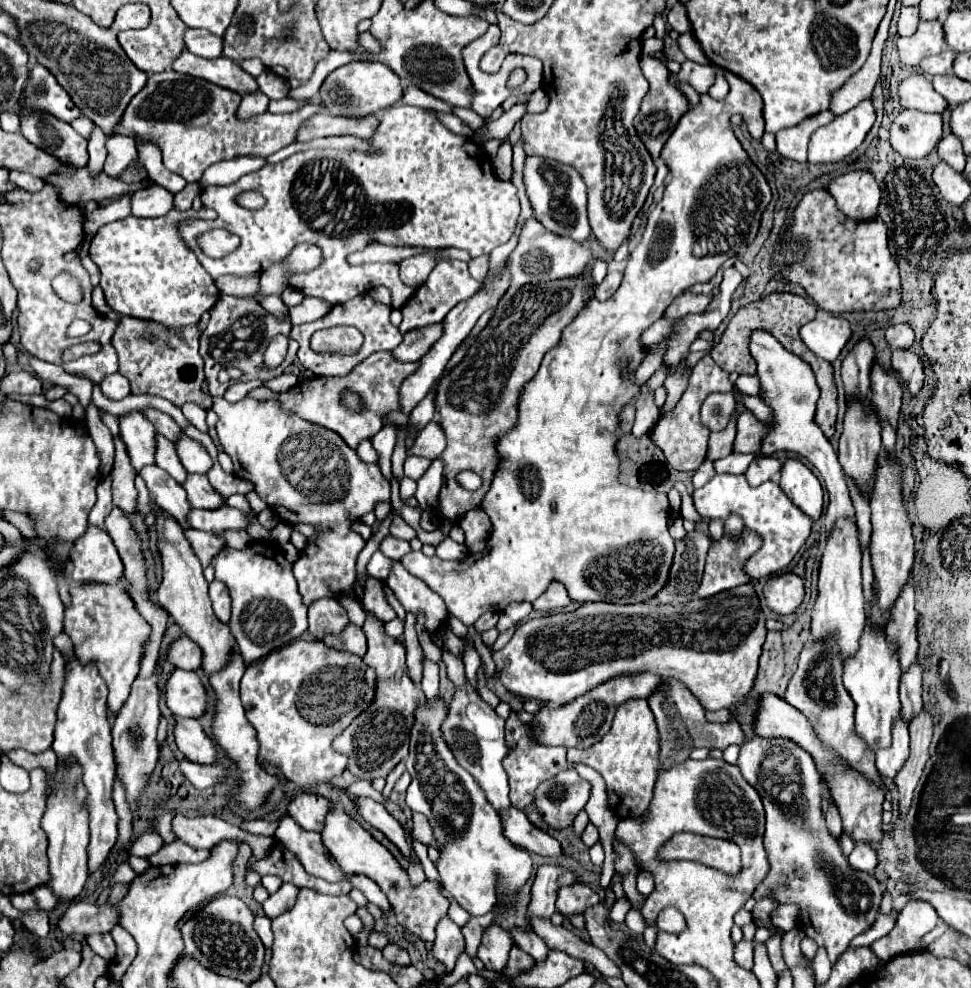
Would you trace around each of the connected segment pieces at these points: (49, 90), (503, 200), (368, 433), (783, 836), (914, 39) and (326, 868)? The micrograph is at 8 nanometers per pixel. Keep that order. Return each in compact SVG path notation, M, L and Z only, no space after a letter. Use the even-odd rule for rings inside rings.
M35 65L31 69L25 91L29 107L35 111L49 111L61 121L73 121L81 117L81 111L75 107L71 97L43 65Z
M397 103L397 105L391 107L391 109L382 110L379 121L381 121L381 123L379 123L379 129L375 129L373 137L369 139L369 143L371 143L371 153L349 151L347 155L343 155L343 157L339 157L339 159L333 159L333 149L309 149L309 151L303 151L303 153L295 153L295 155L291 155L289 159L285 159L285 161L281 161L281 163L265 165L263 169L241 177L237 183L231 183L231 185L225 185L225 187L207 187L207 189L203 189L203 195L201 195L201 197L203 197L203 205L215 209L215 211L217 211L217 219L213 221L185 220L181 222L179 224L179 231L183 243L197 255L199 263L205 267L205 271L207 271L213 279L217 279L217 277L221 277L221 275L251 275L251 273L261 273L261 271L265 271L267 267L271 267L273 263L279 263L295 245L299 245L299 243L313 243L313 245L317 245L319 249L323 249L323 267L321 267L321 271L307 273L305 277L293 277L293 279L291 279L291 285L293 285L293 287L301 289L305 295L319 297L319 299L325 299L325 301L337 305L337 303L345 303L345 301L349 301L349 299L353 299L353 297L357 297L357 295L363 295L363 293L371 291L371 289L377 287L377 285L385 285L385 287L389 287L391 293L393 293L393 303L391 303L391 305L393 305L395 309L401 309L403 303L411 297L411 293L413 293L415 289L401 283L401 279L399 279L399 265L387 265L387 263L381 263L381 265L349 265L349 263L347 263L347 257L349 257L351 253L363 251L365 245L371 243L371 241L379 241L379 243L383 243L383 245L409 245L409 247L427 247L427 249L457 247L457 249L465 249L471 257L479 257L479 255L491 253L497 245L503 245L503 243L509 241L509 237L513 235L513 229L515 229L519 211L521 211L521 207L519 207L519 197L517 197L517 187L515 187L513 183L501 183L501 181L493 175L491 157L487 155L485 149L481 151L481 147L479 147L475 141L469 141L467 137L455 135L455 133L449 131L431 111L425 111L425 109L421 109L421 107L411 107L411 105ZM361 187L363 187L363 193L365 193L365 197L367 197L367 207L369 207L369 209L361 209ZM249 189L259 191L259 193L267 199L267 205L265 205L263 209L259 209L259 211L249 211L249 209L243 209L243 207L239 207L239 205L235 203L235 197L237 197L239 193L243 193L243 191L249 191ZM211 229L227 229L227 231L239 235L239 237L241 237L239 249L233 251L231 255L223 257L221 261L209 259L209 257L197 247L195 237L197 237L199 233L205 233L205 231L211 231Z
M373 353L369 355L365 361L361 361L355 369L351 369L349 375L343 377L313 377L313 379L303 379L299 381L295 387L291 387L285 393L273 393L267 387L257 387L253 389L249 395L253 399L259 401L267 401L267 399L277 399L283 403L283 407L287 409L295 409L295 413L301 419L307 419L311 423L317 423L321 427L327 427L335 433L339 433L339 437L343 437L343 441L351 447L357 449L357 445L363 439L371 439L379 429L381 429L381 419L385 413L389 411L399 411L399 385L411 375L415 373L415 369L419 367L417 363L401 363L395 361L391 357L391 353ZM345 391L353 391L359 395L363 409L361 411L353 411L353 409L345 409L341 405L341 395Z
M753 737L741 747L737 767L745 781L759 793L767 813L765 849L771 871L757 885L753 897L769 897L781 905L799 905L799 927L807 937L815 939L817 945L825 947L829 959L835 963L849 947L851 939L869 929L877 919L881 903L881 887L877 879L869 873L851 869L839 841L829 833L821 811L823 783L819 781L821 775L809 753L789 739ZM821 861L825 861L827 867L823 867ZM845 885L851 885L853 889L847 889L845 893Z
M921 21L911 37L899 37L897 49L905 65L919 65L923 57L937 55L947 49L943 25L939 21Z
M283 815L279 819L275 839L299 857L307 873L321 877L329 883L337 883L345 877L341 867L329 857L327 849L323 847L321 835L315 831L301 829L291 815Z

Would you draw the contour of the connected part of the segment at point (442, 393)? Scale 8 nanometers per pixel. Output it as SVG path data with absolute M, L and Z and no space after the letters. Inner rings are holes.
M585 271L579 277L555 279L537 285L511 285L501 297L489 325L473 341L463 363L459 363L439 383L435 401L439 423L447 437L447 449L439 457L445 463L445 481L439 495L439 513L443 519L457 525L467 511L481 505L499 463L495 443L503 437L503 433L515 427L517 399L525 383L535 377L543 355L559 343L561 331L593 297L595 285L591 271ZM463 469L473 469L483 477L483 487L479 491L465 491L459 487L455 475Z

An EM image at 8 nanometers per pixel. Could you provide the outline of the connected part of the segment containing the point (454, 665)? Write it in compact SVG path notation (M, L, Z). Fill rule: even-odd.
M443 647L443 663L447 665L447 675L449 675L449 679L451 679L455 685L461 685L461 683L465 681L463 661L461 661L457 655L449 653L449 651Z

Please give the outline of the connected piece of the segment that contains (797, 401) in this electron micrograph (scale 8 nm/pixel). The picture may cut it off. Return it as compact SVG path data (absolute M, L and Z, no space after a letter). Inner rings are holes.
M757 329L751 331L749 337L749 351L753 355L753 359L757 361L757 375L761 379L761 397L767 401L767 405L773 409L775 413L775 423L769 427L769 435L763 441L761 447L761 455L773 455L775 451L793 451L799 453L803 457L807 457L821 473L827 493L829 493L829 507L827 507L827 517L825 517L825 527L827 533L831 531L835 519L839 517L847 517L847 519L855 519L855 509L849 497L849 489L845 483L845 475L843 469L837 461L837 453L833 451L829 439L821 433L821 429L813 423L815 417L815 405L819 399L819 387L815 383L815 375L811 371L811 367L797 355L793 355L791 351L787 351L773 335L771 331L765 329Z

